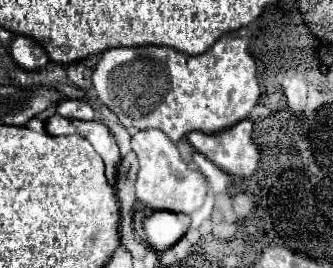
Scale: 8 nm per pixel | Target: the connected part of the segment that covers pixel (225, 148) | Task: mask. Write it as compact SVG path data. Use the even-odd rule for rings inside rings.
M242 120L218 136L190 132L186 140L226 174L248 178L256 172L260 160L260 148L252 138L252 130L254 122Z

